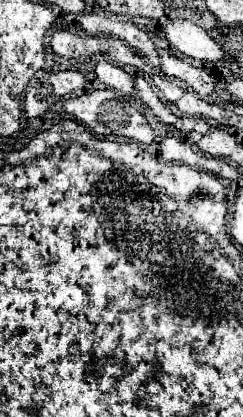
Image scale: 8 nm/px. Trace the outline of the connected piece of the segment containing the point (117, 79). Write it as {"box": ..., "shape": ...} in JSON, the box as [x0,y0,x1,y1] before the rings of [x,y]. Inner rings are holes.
{"box":[96,61,134,93],"shape":[[[100,61],[96,65],[96,77],[110,89],[118,89],[122,93],[132,93],[134,91],[134,77],[126,73],[120,67],[114,67],[106,61]]]}

